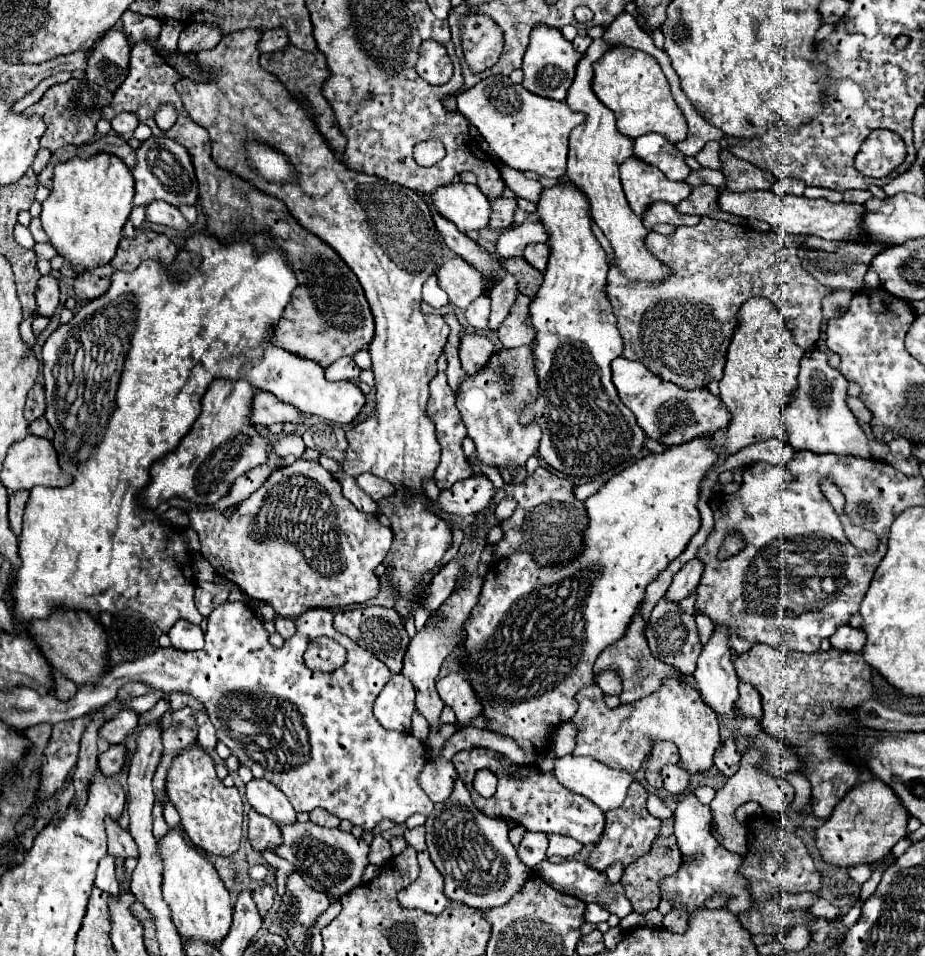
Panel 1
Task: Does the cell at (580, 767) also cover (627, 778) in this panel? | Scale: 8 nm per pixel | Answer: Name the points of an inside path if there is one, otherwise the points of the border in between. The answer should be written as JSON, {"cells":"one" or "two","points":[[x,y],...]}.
{"cells":"one","points":[[603,780]]}

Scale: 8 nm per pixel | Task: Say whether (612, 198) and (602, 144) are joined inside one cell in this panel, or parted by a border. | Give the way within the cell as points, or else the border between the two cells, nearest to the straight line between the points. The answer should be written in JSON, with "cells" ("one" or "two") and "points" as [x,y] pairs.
{"cells":"one","points":[[610,194]]}

